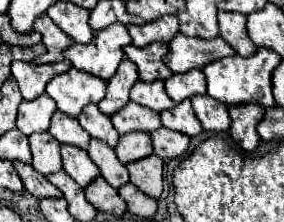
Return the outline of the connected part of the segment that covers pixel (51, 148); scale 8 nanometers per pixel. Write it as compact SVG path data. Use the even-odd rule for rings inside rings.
M37 132L29 136L31 152L33 152L33 168L49 176L53 172L59 172L61 166L61 154L59 154L59 142L49 134L49 132Z

